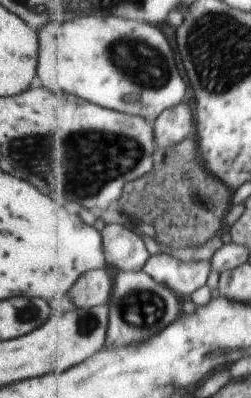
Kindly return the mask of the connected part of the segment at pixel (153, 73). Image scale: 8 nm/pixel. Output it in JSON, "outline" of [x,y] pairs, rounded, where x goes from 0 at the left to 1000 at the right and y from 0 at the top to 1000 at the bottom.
{"outline":[[[327,40],[255,58],[179,58],[151,80],[151,138],[139,204],[187,226],[283,234],[343,254],[518,289],[574,291],[618,307],[645,284],[737,251],[745,211],[697,176],[697,141],[649,75],[618,60],[478,40]]]}

